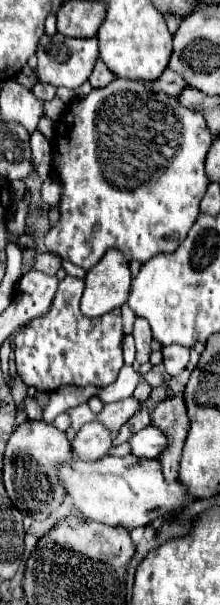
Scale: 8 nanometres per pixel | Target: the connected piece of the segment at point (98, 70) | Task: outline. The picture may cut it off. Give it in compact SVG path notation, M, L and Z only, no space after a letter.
M99 59L97 65L95 65L95 69L93 69L93 73L91 73L91 77L89 77L91 87L93 87L93 89L105 87L105 85L109 85L113 79L115 79L115 75L113 75L113 73L107 69L107 65Z

